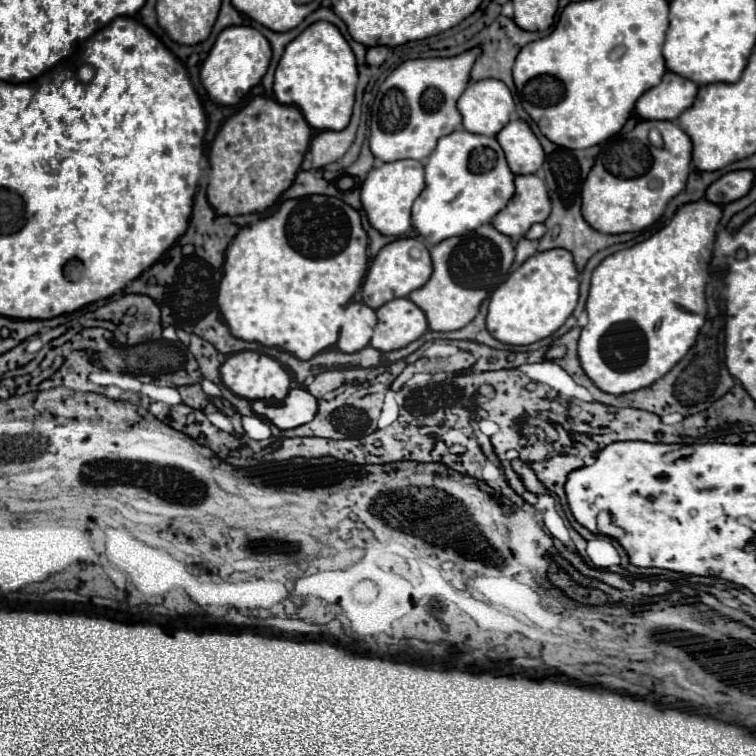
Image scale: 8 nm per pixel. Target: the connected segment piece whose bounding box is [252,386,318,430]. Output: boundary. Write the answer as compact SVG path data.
M298 386L292 388L280 404L266 404L262 400L254 400L252 410L258 416L268 418L280 430L286 430L310 422L318 412L318 402L306 388Z

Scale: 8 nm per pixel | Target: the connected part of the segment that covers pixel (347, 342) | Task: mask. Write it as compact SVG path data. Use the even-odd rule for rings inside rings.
M358 302L348 304L344 310L344 320L336 346L348 354L366 348L370 344L376 326L380 326L380 322L376 323L376 316L378 321L378 314L366 304Z

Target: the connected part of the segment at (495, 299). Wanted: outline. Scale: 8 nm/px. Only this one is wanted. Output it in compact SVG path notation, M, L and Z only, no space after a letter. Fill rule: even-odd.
M552 248L538 252L494 290L488 304L486 326L490 334L504 344L524 346L538 342L556 332L568 320L578 302L578 286L578 270L568 250Z

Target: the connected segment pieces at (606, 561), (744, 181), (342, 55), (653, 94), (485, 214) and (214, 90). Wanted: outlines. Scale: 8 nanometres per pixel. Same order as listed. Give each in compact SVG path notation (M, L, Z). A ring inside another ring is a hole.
M594 538L588 542L588 558L596 568L608 568L620 564L620 554L608 538Z
M752 170L726 172L714 184L708 186L706 200L724 206L728 202L734 202L734 200L746 196L750 192L752 184L754 184L754 172Z
M324 20L314 22L286 46L276 66L274 96L280 104L300 108L314 130L344 130L352 116L358 84L357 66L354 52L340 30Z
M666 72L656 88L650 88L636 102L636 112L644 120L676 120L680 112L692 106L698 86L676 74Z
M456 130L438 140L438 146L424 162L426 186L412 206L412 226L420 236L432 236L430 242L442 242L450 236L460 236L476 230L482 224L492 222L508 200L514 196L514 174L504 160L504 152L496 138L472 134L468 130ZM474 148L492 148L498 156L498 164L482 174L470 170L470 154Z
M228 26L218 34L208 58L204 60L204 64L200 68L200 80L202 80L202 84L208 90L212 100L216 100L218 104L234 106L234 104L240 104L242 98L266 74L270 58L272 58L270 42L256 28L252 28L252 26Z

